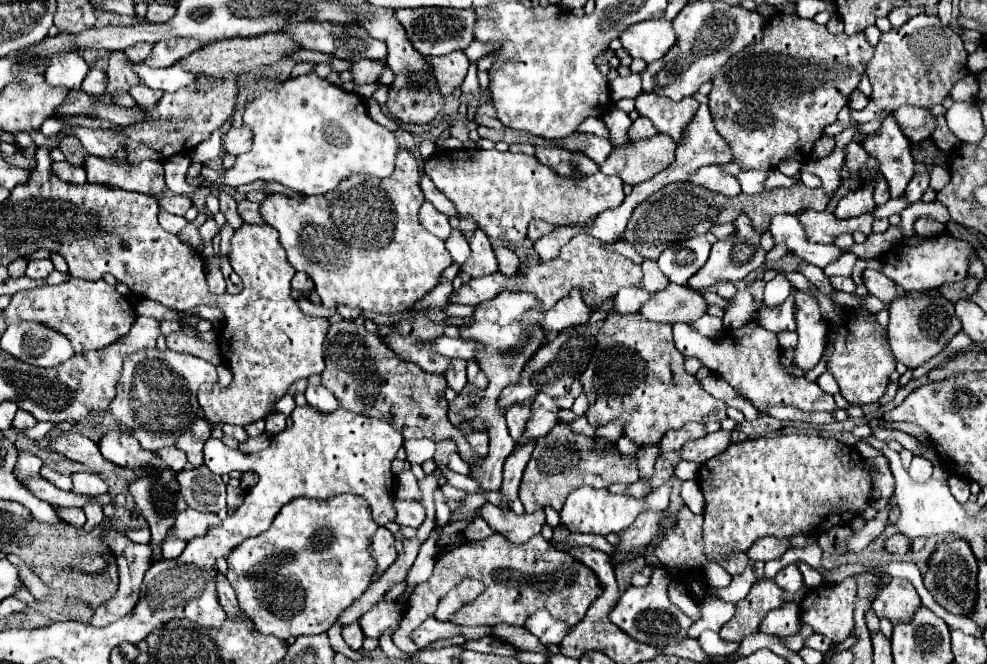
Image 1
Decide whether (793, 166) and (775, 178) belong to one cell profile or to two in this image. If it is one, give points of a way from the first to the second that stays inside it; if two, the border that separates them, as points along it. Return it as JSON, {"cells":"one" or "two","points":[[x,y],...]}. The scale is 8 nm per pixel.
{"cells":"two","points":[[777,169],[781,174],[785,174],[789,178],[800,174]]}

